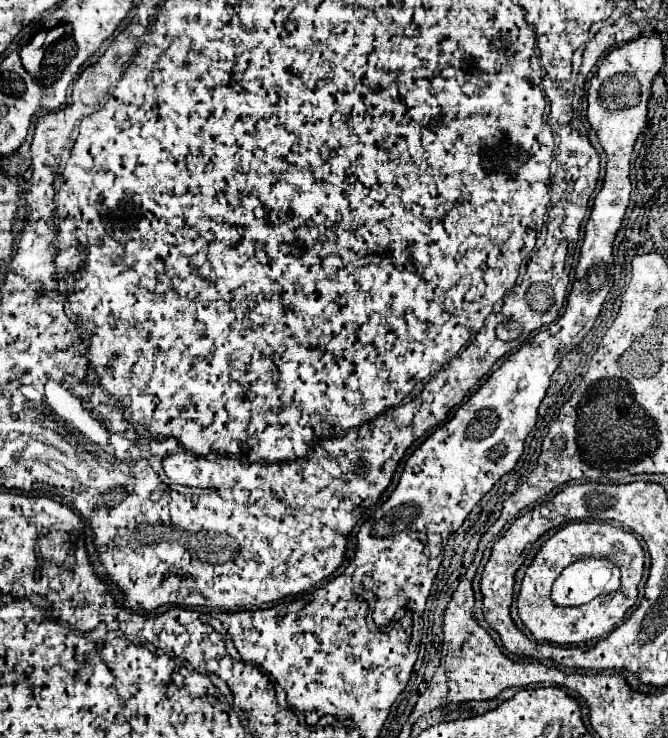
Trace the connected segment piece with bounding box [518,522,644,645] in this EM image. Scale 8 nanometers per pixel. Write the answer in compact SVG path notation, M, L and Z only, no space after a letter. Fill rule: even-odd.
M575 522L561 528L556 534L544 542L532 560L530 568L526 568L520 596L518 596L518 614L526 628L540 642L554 642L558 645L578 645L578 642L600 638L610 633L636 604L638 584L644 572L644 550L638 538L632 532L614 528L606 522ZM588 556L604 556L620 566L621 588L617 592L602 595L582 606L560 608L552 602L551 589L562 570L580 558Z

